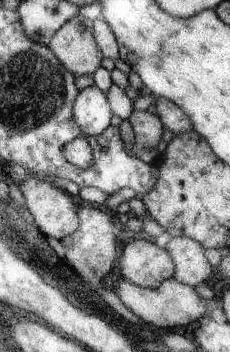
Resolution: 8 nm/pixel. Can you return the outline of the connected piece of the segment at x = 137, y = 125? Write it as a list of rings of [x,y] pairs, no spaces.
[[[134,108],[128,121],[131,123],[137,148],[151,149],[159,145],[164,125],[157,115]]]

